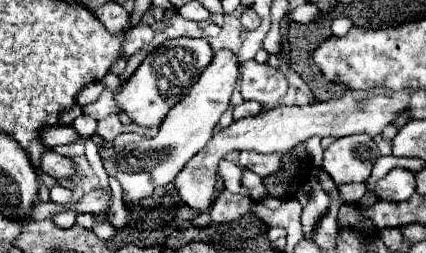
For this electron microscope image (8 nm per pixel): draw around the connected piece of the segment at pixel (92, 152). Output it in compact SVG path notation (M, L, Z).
M87 141L85 145L85 156L95 175L99 178L100 188L104 190L109 189L108 175L103 167L103 161L101 161L99 156L99 147L94 142Z

